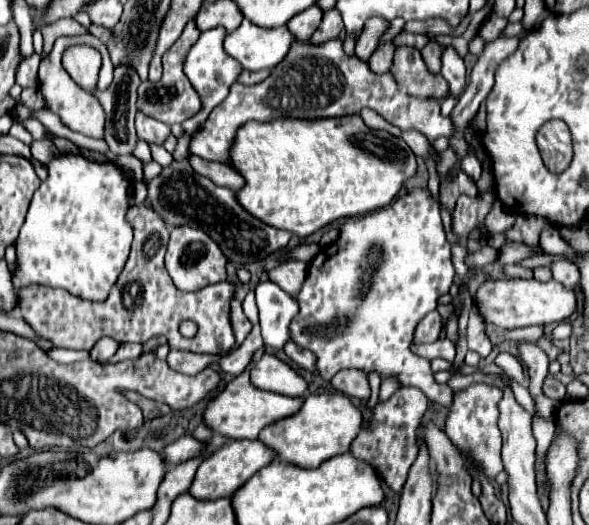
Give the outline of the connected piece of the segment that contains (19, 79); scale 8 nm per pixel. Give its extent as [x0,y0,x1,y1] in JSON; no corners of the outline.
[16,53,41,88]

